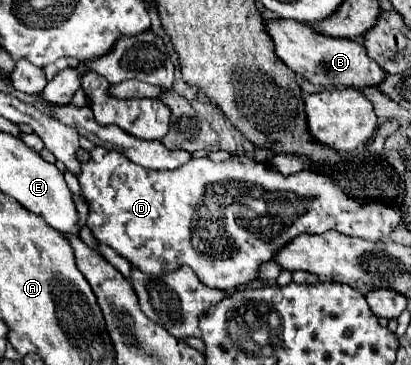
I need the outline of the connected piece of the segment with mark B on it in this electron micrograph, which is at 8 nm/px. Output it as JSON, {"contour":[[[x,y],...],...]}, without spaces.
{"contour":[[[290,19],[264,21],[264,27],[274,41],[274,51],[278,59],[284,65],[288,65],[288,69],[292,69],[296,75],[310,81],[312,85],[336,85],[336,87],[362,89],[362,87],[374,87],[382,83],[382,79],[386,77],[386,71],[366,55],[364,45],[352,39],[342,39],[342,37],[332,39],[328,35],[314,31],[306,23],[298,23]]]}

